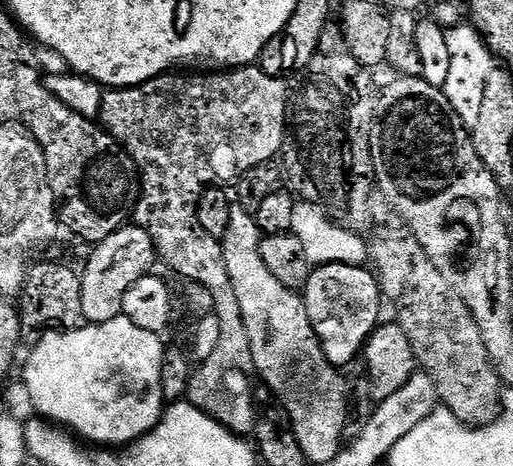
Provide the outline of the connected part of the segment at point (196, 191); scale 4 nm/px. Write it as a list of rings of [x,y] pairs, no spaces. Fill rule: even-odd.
[[[260,67],[209,71],[201,75],[205,77],[184,77],[181,73],[184,72],[170,71],[152,77],[142,85],[129,85],[125,89],[110,88],[102,95],[99,121],[104,132],[116,139],[131,155],[137,168],[141,198],[137,206],[136,201],[132,206],[132,220],[147,231],[147,235],[151,235],[162,262],[165,260],[181,279],[201,283],[214,295],[212,316],[219,319],[219,339],[215,343],[215,351],[211,351],[205,362],[196,366],[190,377],[187,400],[233,433],[249,435],[256,427],[258,408],[255,389],[252,389],[254,378],[251,374],[254,368],[251,339],[247,339],[247,323],[243,323],[243,311],[239,311],[239,299],[227,275],[222,242],[200,226],[197,204],[208,187],[232,186],[248,169],[274,160],[280,154],[287,132],[290,86],[284,85],[286,82],[280,77],[265,74]]]

